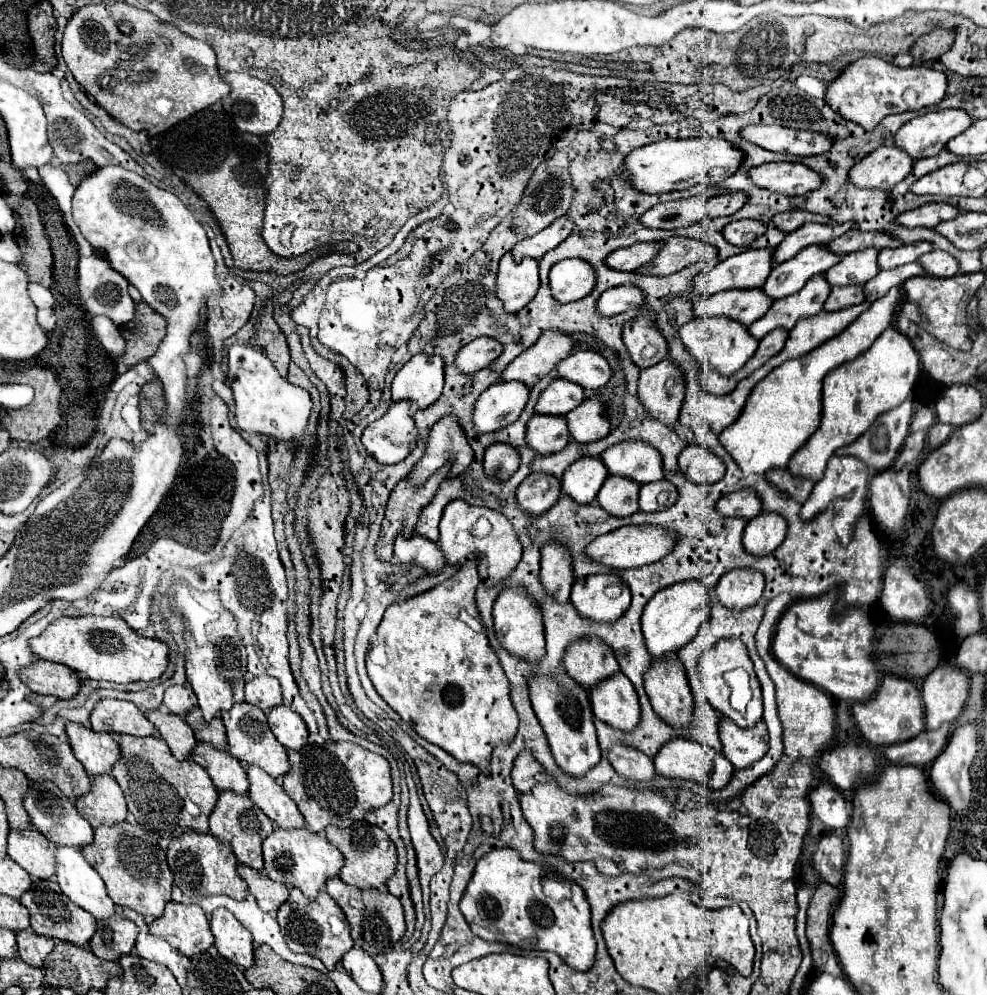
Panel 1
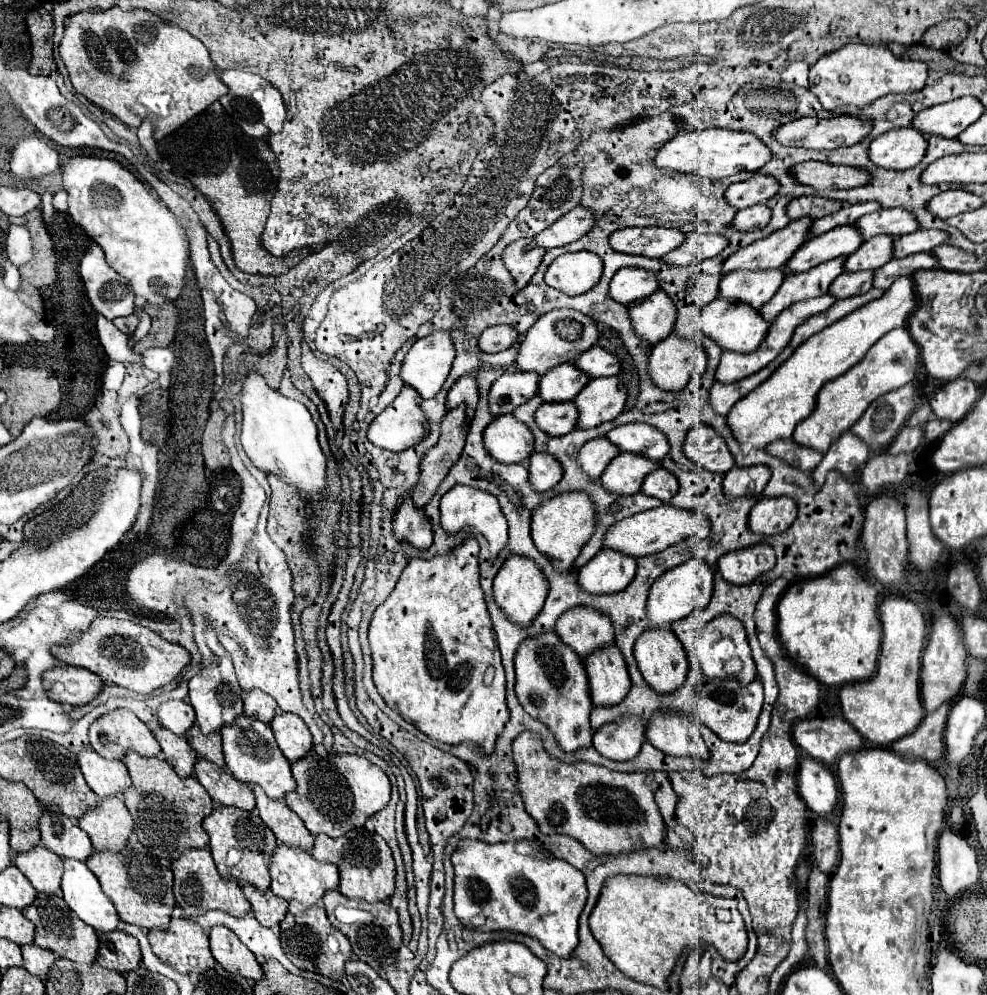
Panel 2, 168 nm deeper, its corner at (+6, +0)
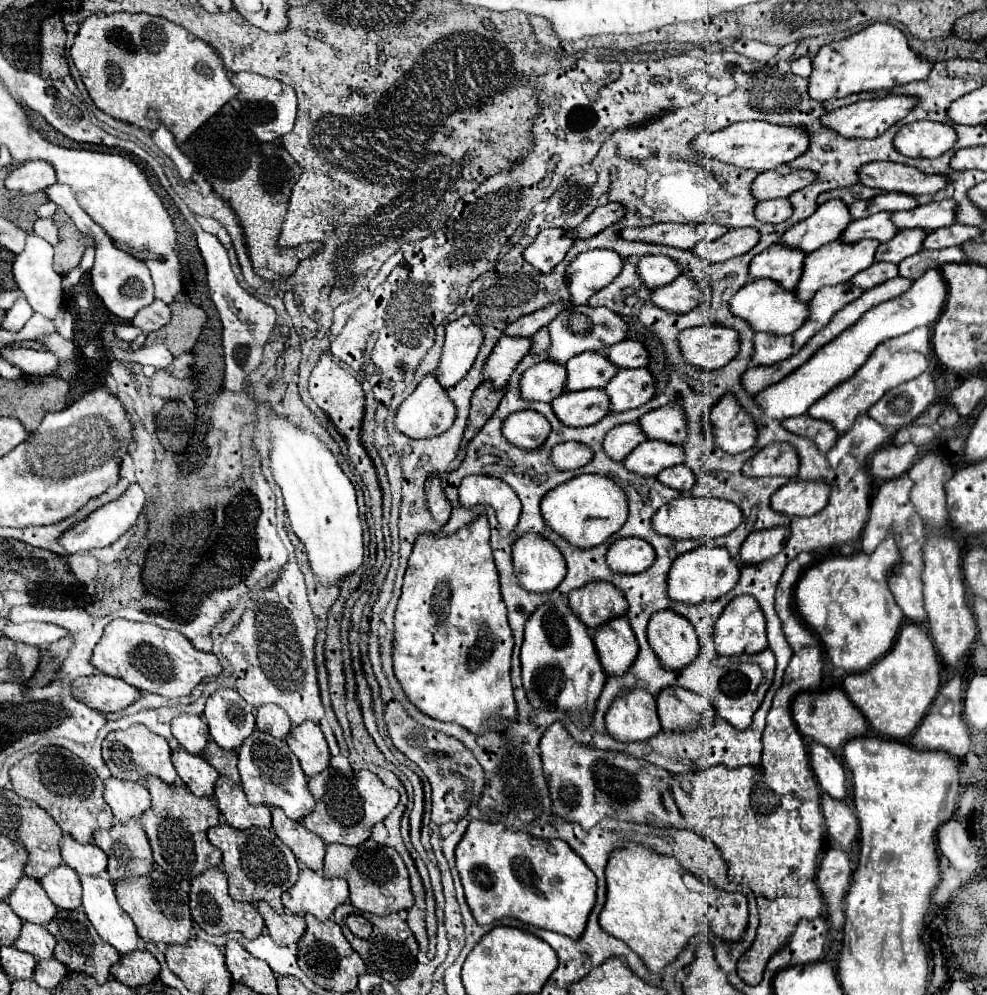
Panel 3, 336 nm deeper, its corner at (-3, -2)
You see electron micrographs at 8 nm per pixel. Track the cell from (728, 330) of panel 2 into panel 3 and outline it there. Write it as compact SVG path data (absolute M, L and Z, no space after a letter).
M750 280L730 300L730 308L732 314L748 320L754 332L768 332L768 334L792 334L810 316L810 304L802 302L794 290L784 290L776 280Z

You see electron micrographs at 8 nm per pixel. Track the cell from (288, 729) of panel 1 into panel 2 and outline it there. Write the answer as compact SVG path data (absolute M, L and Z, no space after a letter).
M281 712L271 720L269 726L287 760L291 760L291 762L299 760L311 750L311 746L313 746L311 732L307 730L305 722L299 716Z

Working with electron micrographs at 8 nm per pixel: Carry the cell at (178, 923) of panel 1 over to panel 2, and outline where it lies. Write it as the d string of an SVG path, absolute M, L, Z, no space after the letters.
M171 918L167 930L149 930L149 942L153 952L163 962L183 974L203 974L215 966L215 958L209 952L207 934L193 920Z

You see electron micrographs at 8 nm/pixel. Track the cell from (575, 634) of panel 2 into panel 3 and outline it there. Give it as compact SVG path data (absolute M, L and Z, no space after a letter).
M590 582L576 588L568 596L570 608L590 628L598 628L606 620L628 610L628 602L620 590L610 582Z

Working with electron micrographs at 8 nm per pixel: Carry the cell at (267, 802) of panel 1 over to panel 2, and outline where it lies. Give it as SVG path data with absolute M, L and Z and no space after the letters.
M261 786L251 788L257 800L259 816L273 830L275 838L287 846L299 846L303 850L309 850L313 846L313 836L305 830L301 818L283 800L269 798Z

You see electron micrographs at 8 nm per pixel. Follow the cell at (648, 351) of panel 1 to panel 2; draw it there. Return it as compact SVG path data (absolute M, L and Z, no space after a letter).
M657 290L643 302L631 302L629 316L635 336L653 348L673 332L675 306L663 290Z

